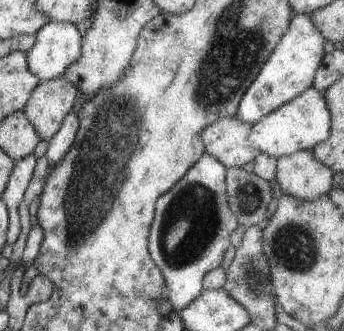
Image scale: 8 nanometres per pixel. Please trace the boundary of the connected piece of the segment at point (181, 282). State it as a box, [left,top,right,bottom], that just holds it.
[150,153,239,314]

